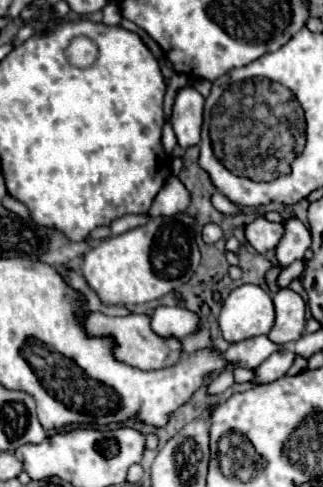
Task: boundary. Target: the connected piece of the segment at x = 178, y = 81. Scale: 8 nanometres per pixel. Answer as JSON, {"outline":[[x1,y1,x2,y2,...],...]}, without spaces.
{"outline":[[175,74,175,76,169,80,169,84,167,84,167,94,165,94,165,104,163,104,163,108,165,108,165,120,169,120,169,116,171,116,171,108,173,108,173,100,175,100,177,90,181,90,181,88,187,86,187,84,189,84,189,78,187,78,185,74]]}

